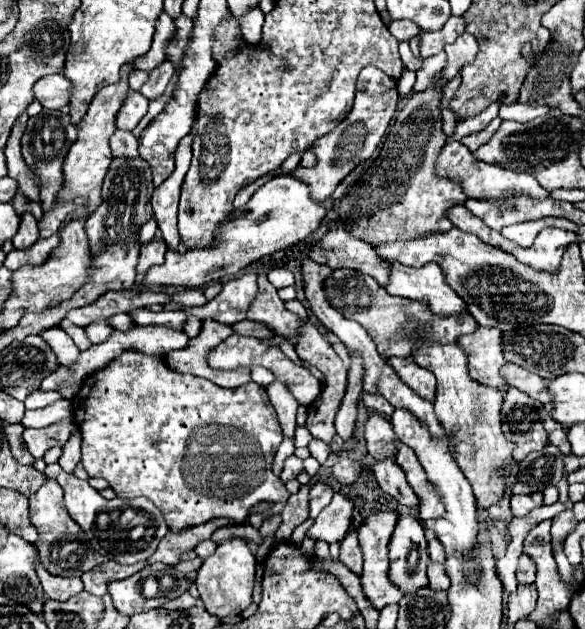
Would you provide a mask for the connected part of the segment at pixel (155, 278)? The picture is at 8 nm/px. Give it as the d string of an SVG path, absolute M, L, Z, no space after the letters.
M275 176L265 186L261 186L245 206L233 210L219 232L215 242L205 248L189 248L185 252L167 250L167 258L159 266L151 266L141 284L133 286L131 292L155 290L159 286L183 286L183 288L205 288L223 276L235 276L237 270L249 266L251 262L269 256L277 250L285 250L301 240L305 240L325 216L325 206L311 202L307 186L291 176Z

